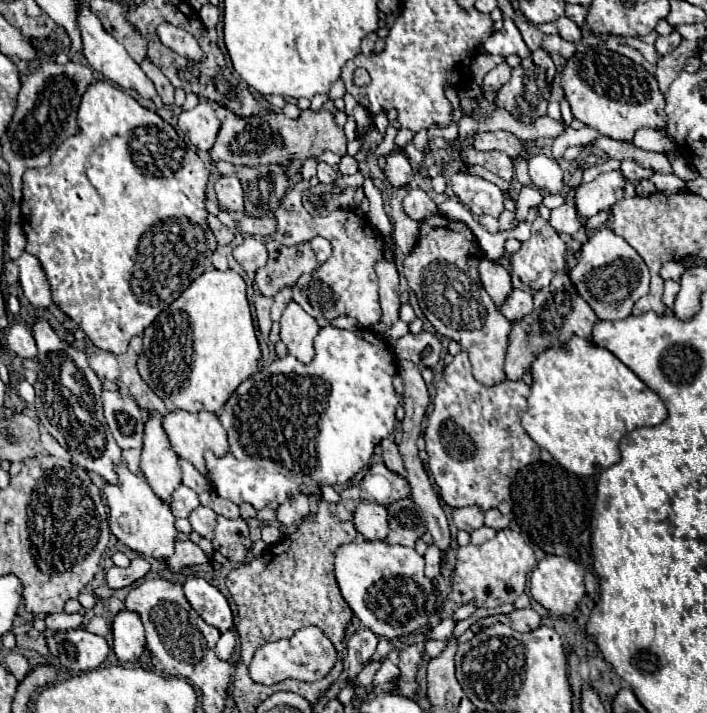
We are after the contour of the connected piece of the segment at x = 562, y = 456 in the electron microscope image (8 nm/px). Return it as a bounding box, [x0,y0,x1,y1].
[523,337,667,475]

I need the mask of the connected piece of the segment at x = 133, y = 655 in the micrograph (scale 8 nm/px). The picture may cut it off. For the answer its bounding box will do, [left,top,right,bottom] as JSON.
[113,609,145,661]

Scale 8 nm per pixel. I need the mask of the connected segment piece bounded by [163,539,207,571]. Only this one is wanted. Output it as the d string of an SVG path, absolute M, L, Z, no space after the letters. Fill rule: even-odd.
M177 541L175 543L175 553L165 559L163 563L173 569L173 571L181 571L183 567L191 567L191 565L201 565L205 563L207 557L205 553L199 549L199 545L195 545L193 541Z

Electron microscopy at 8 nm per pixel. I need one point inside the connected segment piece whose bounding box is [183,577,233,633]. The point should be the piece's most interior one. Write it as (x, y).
(208, 601)

